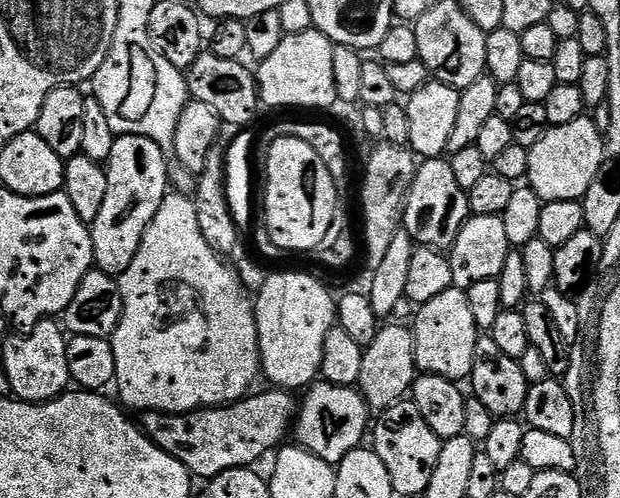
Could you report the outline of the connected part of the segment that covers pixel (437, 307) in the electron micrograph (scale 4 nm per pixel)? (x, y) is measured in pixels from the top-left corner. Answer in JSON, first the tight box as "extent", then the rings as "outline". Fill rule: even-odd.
{"extent":[412,287,480,382],"outline":[[[455,287],[444,290],[444,294],[421,305],[417,312],[412,331],[416,342],[418,372],[428,376],[443,376],[455,382],[465,381],[474,365],[476,342],[480,335],[465,291]]]}

